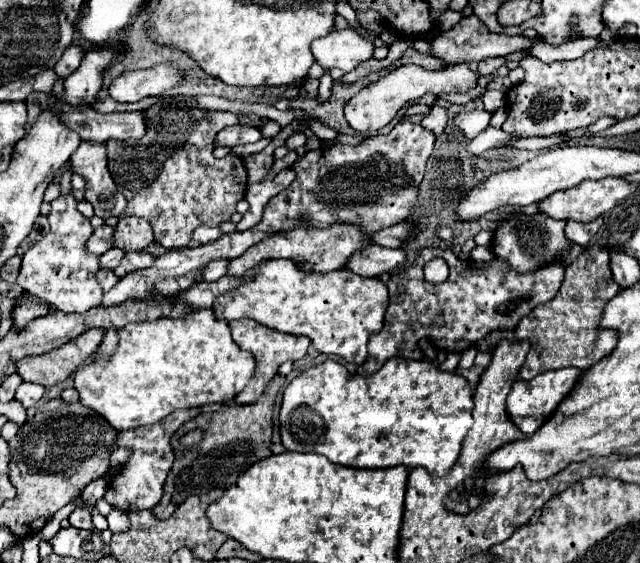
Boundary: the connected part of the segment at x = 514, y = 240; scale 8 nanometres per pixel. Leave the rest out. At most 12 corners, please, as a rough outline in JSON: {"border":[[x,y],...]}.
{"border":[[513,218],[491,250],[521,274],[569,254],[563,220]]}

